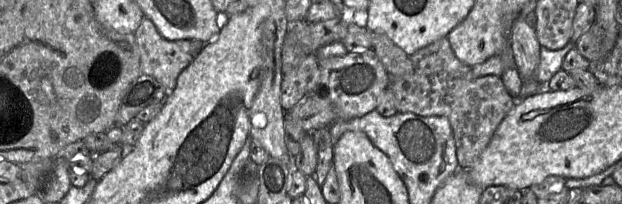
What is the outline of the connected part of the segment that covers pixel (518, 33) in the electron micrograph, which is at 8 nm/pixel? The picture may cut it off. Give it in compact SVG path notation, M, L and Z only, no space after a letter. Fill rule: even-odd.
M518 16L512 25L510 47L516 68L522 80L532 79L540 61L540 48L535 28L523 16Z

